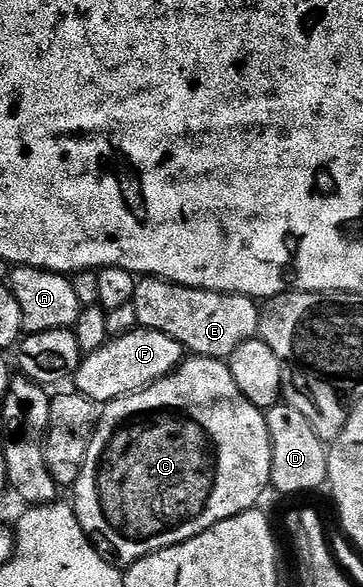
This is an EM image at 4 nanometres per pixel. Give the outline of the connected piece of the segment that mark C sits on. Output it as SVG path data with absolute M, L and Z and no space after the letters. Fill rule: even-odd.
M188 356L183 364L163 377L147 389L139 393L130 393L128 397L118 397L115 401L108 401L102 406L99 425L89 445L87 459L83 464L83 474L79 476L79 484L74 486L75 501L73 508L79 516L81 527L96 546L107 544L123 563L140 561L150 553L161 551L165 547L173 547L201 535L209 527L219 521L229 519L233 515L243 513L247 509L256 508L260 504L259 496L271 485L271 468L273 467L273 451L271 450L271 432L267 426L264 410L258 409L237 387L231 374L230 364L217 357ZM95 493L99 496L99 505L103 509L95 509Z

